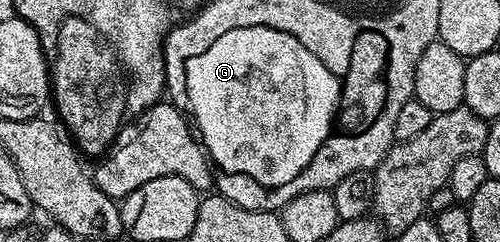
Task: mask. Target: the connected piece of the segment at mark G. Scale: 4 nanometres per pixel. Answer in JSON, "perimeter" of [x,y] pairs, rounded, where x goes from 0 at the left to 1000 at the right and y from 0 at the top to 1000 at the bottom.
{"perimeter":[[[484,107],[476,124],[452,124],[444,157],[414,169],[384,223],[394,231],[378,227],[370,244],[364,343],[376,393],[374,459],[418,665],[438,707],[442,694],[464,727],[490,727],[528,777],[590,764],[604,719],[612,628],[608,537],[592,545],[592,529],[666,541],[684,397],[668,397],[664,302],[644,273],[636,240],[628,240],[628,223],[600,231],[596,248],[596,215],[612,223],[612,198],[596,190],[596,165],[580,136],[528,107]]]}

